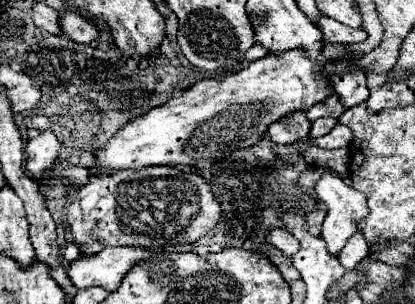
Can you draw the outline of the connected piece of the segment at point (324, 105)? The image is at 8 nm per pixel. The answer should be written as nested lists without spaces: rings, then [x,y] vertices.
[[[334,93],[334,95],[328,95],[324,101],[312,105],[312,109],[308,109],[308,119],[314,121],[320,117],[340,117],[344,111],[346,107],[342,105],[340,97]]]

